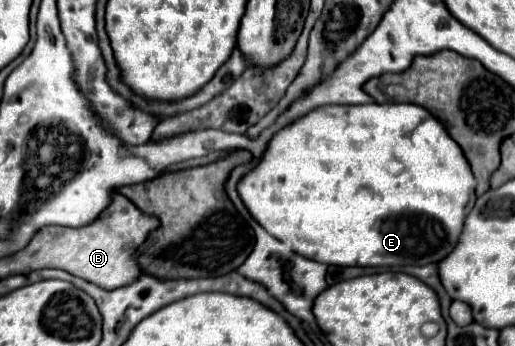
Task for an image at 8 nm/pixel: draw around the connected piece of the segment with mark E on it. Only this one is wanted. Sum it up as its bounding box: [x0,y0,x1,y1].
[238,103,476,267]

